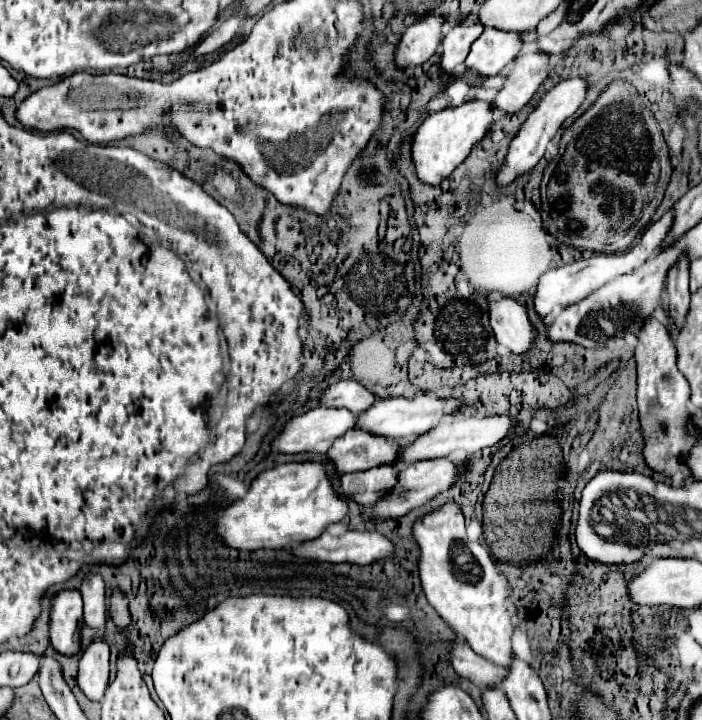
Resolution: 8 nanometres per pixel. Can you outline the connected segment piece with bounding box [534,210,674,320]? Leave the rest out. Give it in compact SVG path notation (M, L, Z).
M668 210L660 220L656 220L654 224L650 224L642 238L636 242L634 248L630 248L628 252L624 254L598 254L598 256L592 256L588 260L576 260L574 262L574 274L572 274L572 264L566 264L562 268L554 268L554 270L548 270L542 278L540 278L540 284L538 284L538 290L536 290L536 298L534 298L534 306L536 306L536 312L544 318L544 320L550 320L558 310L566 308L566 306L572 306L576 304L576 300L580 302L582 298L586 298L588 294L592 294L594 290L598 290L600 286L604 286L606 282L622 276L622 274L628 274L632 272L634 268L642 266L664 242L664 238L668 236L668 232L672 230L672 222L674 222L674 214L672 210Z

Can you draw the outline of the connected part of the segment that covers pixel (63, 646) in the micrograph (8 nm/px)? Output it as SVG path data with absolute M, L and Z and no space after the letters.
M62 590L52 602L50 642L62 656L76 656L80 648L82 630L82 596L78 590Z

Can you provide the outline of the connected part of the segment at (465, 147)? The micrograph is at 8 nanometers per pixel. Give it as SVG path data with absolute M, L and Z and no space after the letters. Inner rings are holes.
M468 100L456 108L444 108L430 114L414 134L412 142L412 158L418 178L426 184L436 186L446 176L450 176L450 172L468 158L474 144L478 144L490 132L496 120L494 114L496 112L492 102L486 100Z

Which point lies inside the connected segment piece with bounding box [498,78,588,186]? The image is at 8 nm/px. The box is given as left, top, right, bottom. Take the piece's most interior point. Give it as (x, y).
(560, 102)

